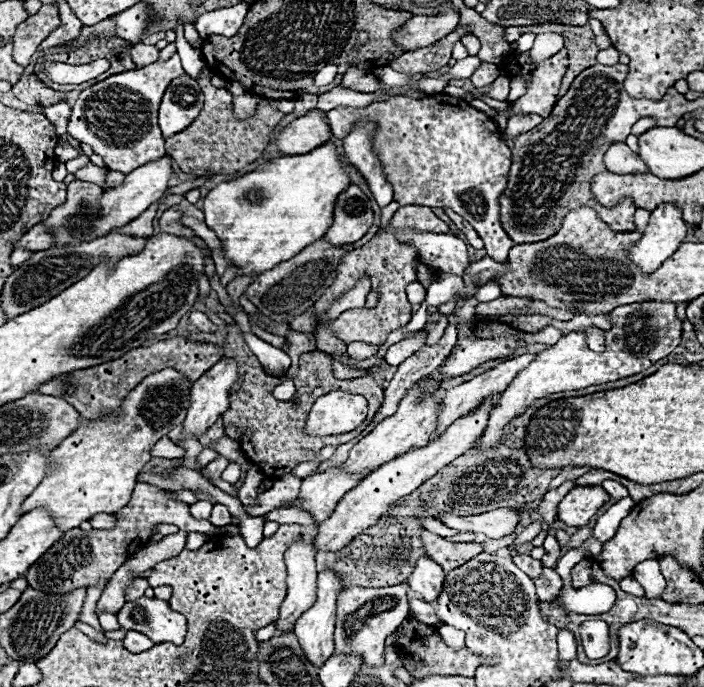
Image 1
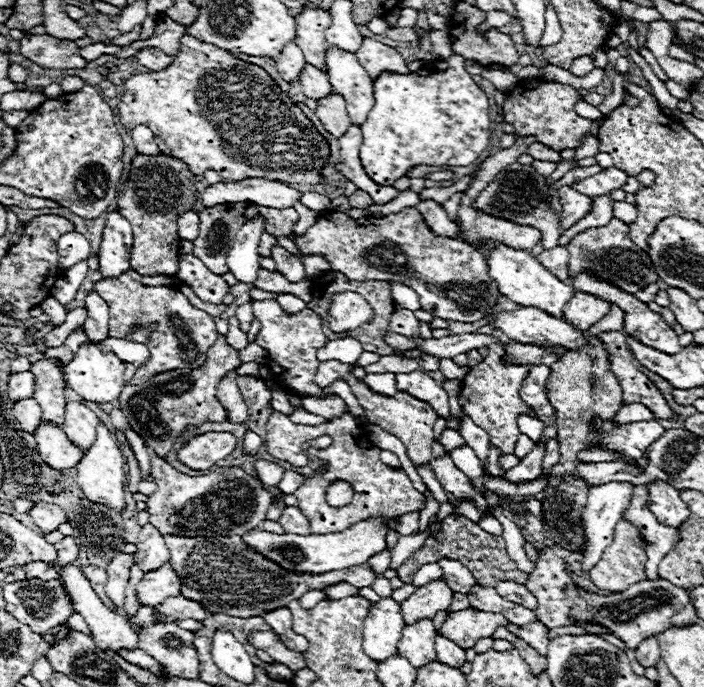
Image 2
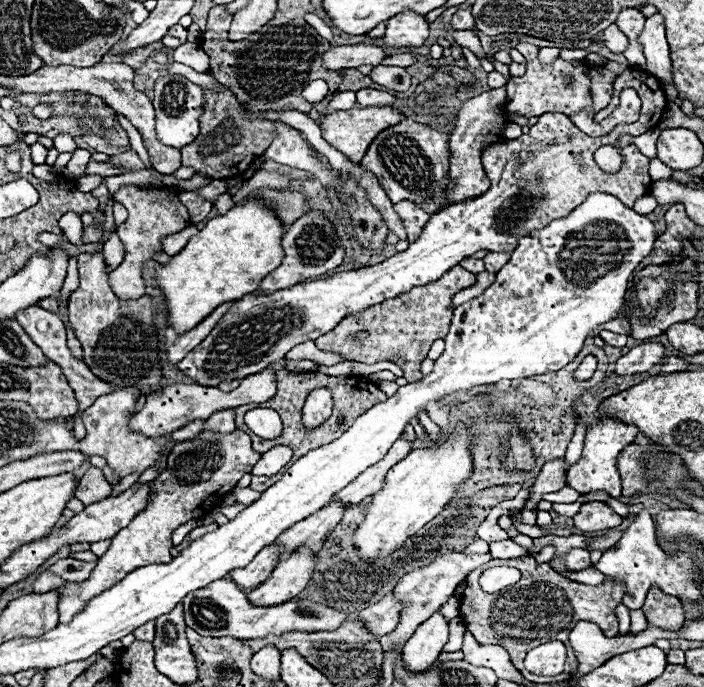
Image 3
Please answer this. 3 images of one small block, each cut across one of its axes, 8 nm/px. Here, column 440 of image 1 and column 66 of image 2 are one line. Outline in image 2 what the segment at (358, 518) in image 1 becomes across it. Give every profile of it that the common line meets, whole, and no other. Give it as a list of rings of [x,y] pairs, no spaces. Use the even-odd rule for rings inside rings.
[[[42,422],[34,430],[34,438],[38,442],[38,452],[44,458],[44,462],[56,470],[72,468],[82,458],[82,450],[56,424]]]

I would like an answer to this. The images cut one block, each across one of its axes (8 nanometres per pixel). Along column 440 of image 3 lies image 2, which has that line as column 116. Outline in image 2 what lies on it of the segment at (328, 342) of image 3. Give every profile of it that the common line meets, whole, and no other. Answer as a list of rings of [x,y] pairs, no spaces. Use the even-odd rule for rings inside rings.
[[[128,270],[116,278],[104,278],[96,282],[94,292],[98,292],[110,306],[108,330],[112,338],[124,338],[128,334],[128,328],[136,324],[136,320],[144,320],[144,324],[152,328],[152,340],[146,344],[150,350],[150,360],[148,364],[138,368],[138,372],[130,380],[132,384],[144,384],[154,374],[168,370],[198,368],[200,364],[204,364],[206,350],[218,338],[214,320],[204,310],[194,308],[178,288],[144,286],[140,282],[140,274],[134,270]]]

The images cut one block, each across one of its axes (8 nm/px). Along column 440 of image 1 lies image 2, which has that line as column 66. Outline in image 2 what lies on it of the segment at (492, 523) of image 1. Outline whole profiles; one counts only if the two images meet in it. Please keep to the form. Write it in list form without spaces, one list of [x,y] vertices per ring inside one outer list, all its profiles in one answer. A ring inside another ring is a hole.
[[[36,502],[34,508],[28,512],[34,520],[34,524],[42,530],[42,532],[54,532],[62,522],[68,522],[66,512],[56,506],[56,504],[46,504],[46,502]]]

